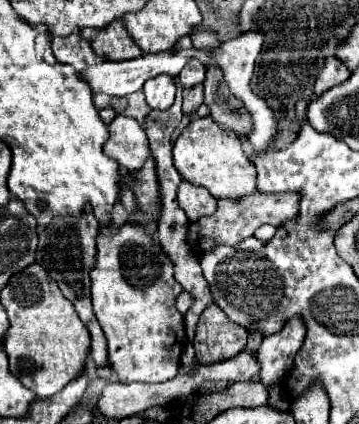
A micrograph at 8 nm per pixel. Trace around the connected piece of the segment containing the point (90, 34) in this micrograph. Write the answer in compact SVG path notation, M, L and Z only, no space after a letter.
M113 22L111 26L107 26L107 30L81 30L83 38L91 44L91 48L95 50L95 54L105 56L107 60L131 60L131 58L139 58L143 52L139 50L139 46L135 46L133 38L129 36L129 32L125 30L123 22Z

